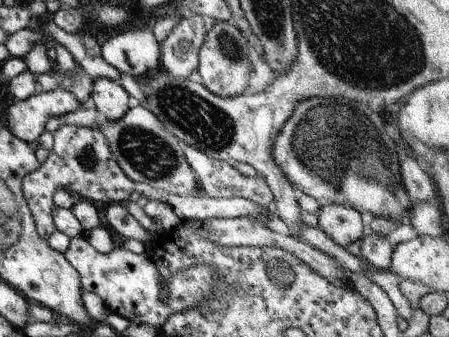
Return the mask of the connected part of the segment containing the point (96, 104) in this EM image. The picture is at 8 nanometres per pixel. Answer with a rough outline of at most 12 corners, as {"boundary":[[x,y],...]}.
{"boundary":[[92,80],[89,104],[108,121],[128,110],[116,81]]}

